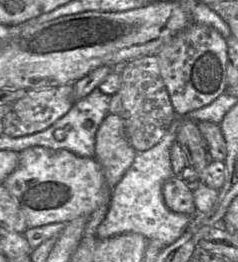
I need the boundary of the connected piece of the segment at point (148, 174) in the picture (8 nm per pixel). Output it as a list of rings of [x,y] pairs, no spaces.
[[[177,116],[174,119],[166,134],[155,146],[147,151],[136,152],[133,164],[112,190],[108,213],[97,227],[98,238],[106,239],[126,233],[137,233],[148,241],[157,240],[168,246],[187,231],[193,217],[168,209],[162,193],[163,184],[175,177],[170,156],[171,148],[177,142],[177,132],[182,118]]]

